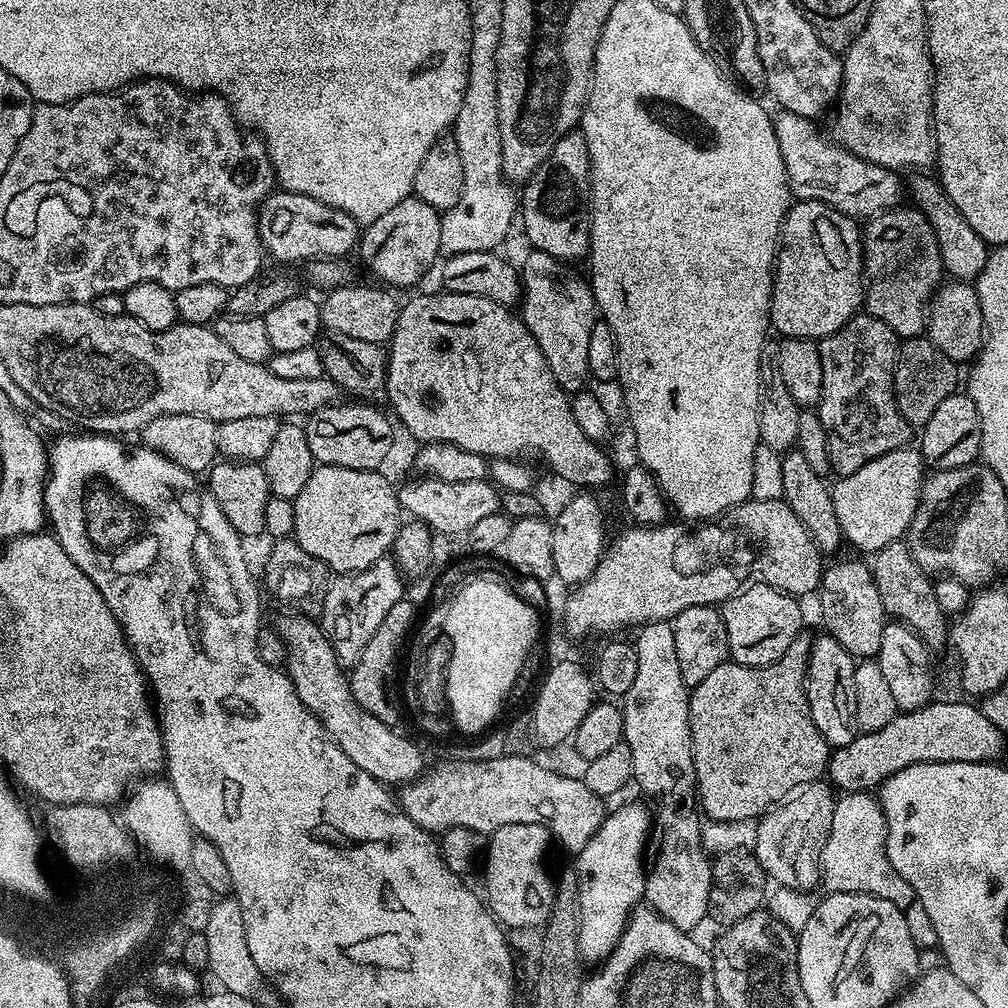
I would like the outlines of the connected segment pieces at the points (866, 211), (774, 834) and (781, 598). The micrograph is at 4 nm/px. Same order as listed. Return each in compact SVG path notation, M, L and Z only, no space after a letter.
M783 110L777 113L774 116L776 137L782 150L788 185L796 200L817 200L853 218L871 218L889 208L901 207L903 200L900 199L905 199L906 184L899 171L883 168L847 152L825 133L824 137L809 117Z
M823 779L803 784L791 796L787 796L759 817L755 825L757 828L754 855L769 881L777 880L775 883L781 888L792 888L795 892L806 893L811 893L812 887L821 883L820 860L826 850L826 838L830 838L830 822L834 822L834 806L837 801L837 797L832 796L832 792L834 793L833 785Z
M751 583L741 588L722 605L729 657L735 663L751 668L778 662L778 658L782 658L782 654L790 650L790 642L794 642L794 638L805 631L804 612L800 609L800 604L797 597L779 592L769 584Z

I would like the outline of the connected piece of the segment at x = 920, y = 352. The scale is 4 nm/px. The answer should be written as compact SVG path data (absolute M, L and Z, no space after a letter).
M908 338L899 345L894 370L896 405L909 426L922 426L938 410L938 405L953 395L956 388L957 361L946 358L927 338Z

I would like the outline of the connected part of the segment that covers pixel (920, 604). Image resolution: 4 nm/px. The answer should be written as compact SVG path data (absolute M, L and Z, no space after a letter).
M898 539L890 542L890 546L882 546L882 550L871 557L870 567L885 613L893 621L912 628L928 649L945 647L948 644L949 617L944 615L942 606L938 606L938 598L934 598L934 583L929 573L921 570L918 562L914 562L907 543Z

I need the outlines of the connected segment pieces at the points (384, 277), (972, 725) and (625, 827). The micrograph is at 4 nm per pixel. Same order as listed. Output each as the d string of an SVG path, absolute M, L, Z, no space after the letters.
M414 194L407 196L405 200L398 202L398 206L386 210L386 214L378 218L378 222L363 229L358 240L358 253L364 259L365 266L381 280L377 280L381 285L392 290L408 288L427 274L432 263L435 265L441 259L441 219L441 213L436 212L434 206L426 206L426 202L422 202Z
M940 700L929 702L924 708L913 712L900 712L893 720L886 722L882 730L860 732L845 748L835 749L828 758L827 779L841 793L866 792L879 789L884 781L889 780L898 770L906 770L915 764L933 764L934 762L996 762L1004 752L1006 737L975 704L963 704L960 700Z
M624 804L605 815L602 826L586 842L586 846L575 857L575 871L580 878L580 925L578 926L578 950L585 965L596 964L608 959L614 946L622 938L628 917L644 900L644 882L646 879L646 856L644 860L644 843L650 840L650 812L640 804Z

